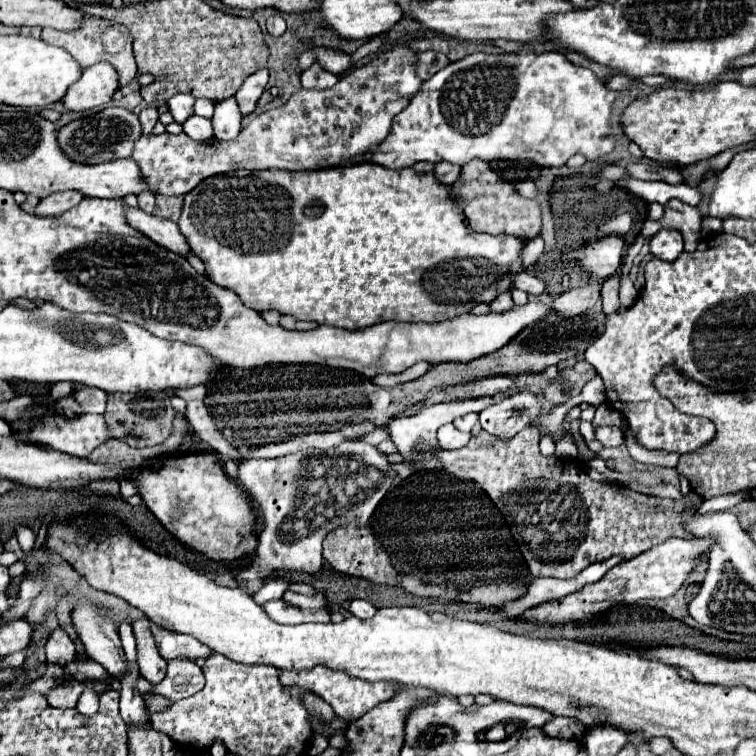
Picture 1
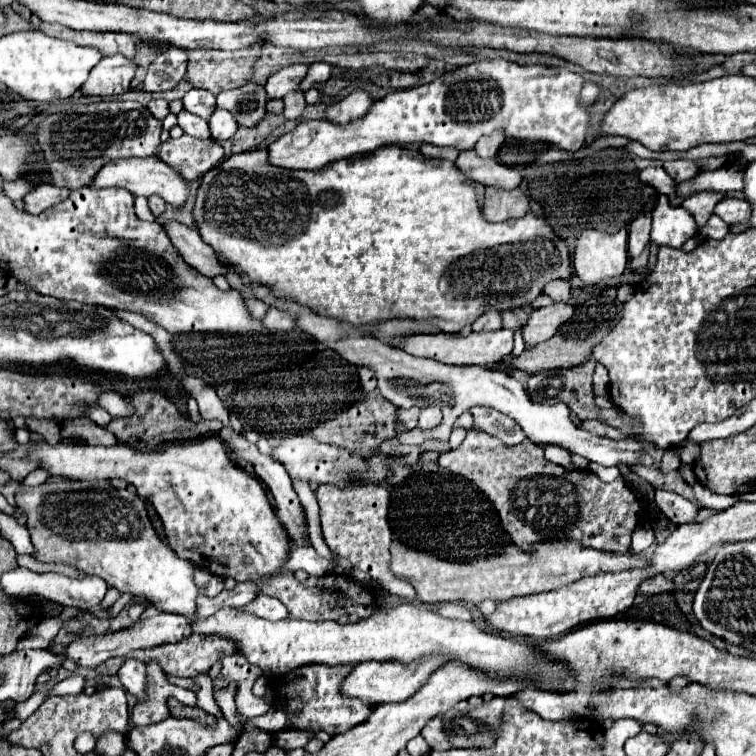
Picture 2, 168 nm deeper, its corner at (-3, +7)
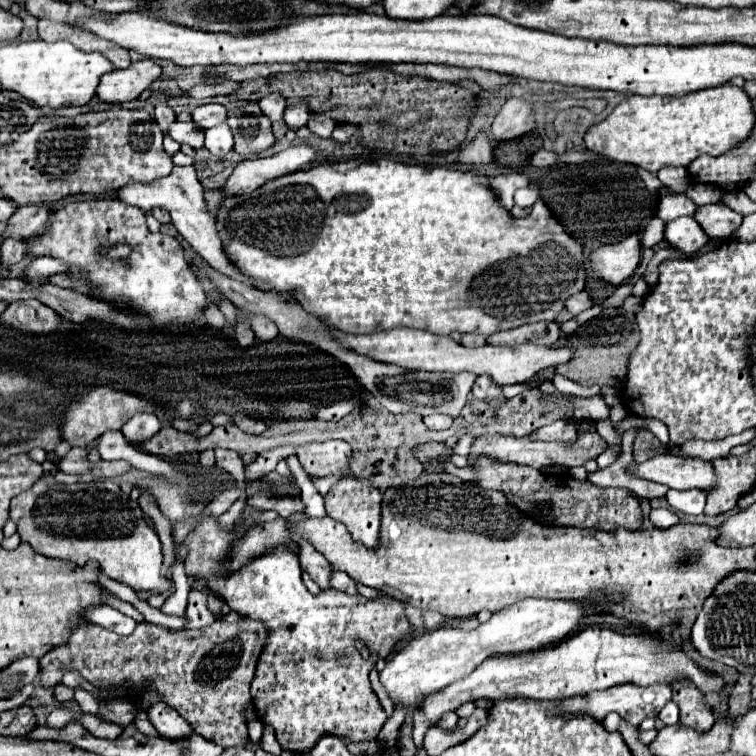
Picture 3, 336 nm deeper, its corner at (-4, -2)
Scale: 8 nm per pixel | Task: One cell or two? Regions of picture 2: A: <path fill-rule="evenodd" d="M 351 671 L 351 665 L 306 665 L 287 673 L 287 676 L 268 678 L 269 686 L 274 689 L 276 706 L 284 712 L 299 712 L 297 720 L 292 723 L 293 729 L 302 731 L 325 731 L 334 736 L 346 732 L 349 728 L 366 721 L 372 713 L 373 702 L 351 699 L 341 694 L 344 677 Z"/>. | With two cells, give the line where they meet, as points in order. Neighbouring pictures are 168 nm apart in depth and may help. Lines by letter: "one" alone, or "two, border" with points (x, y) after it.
A: one

